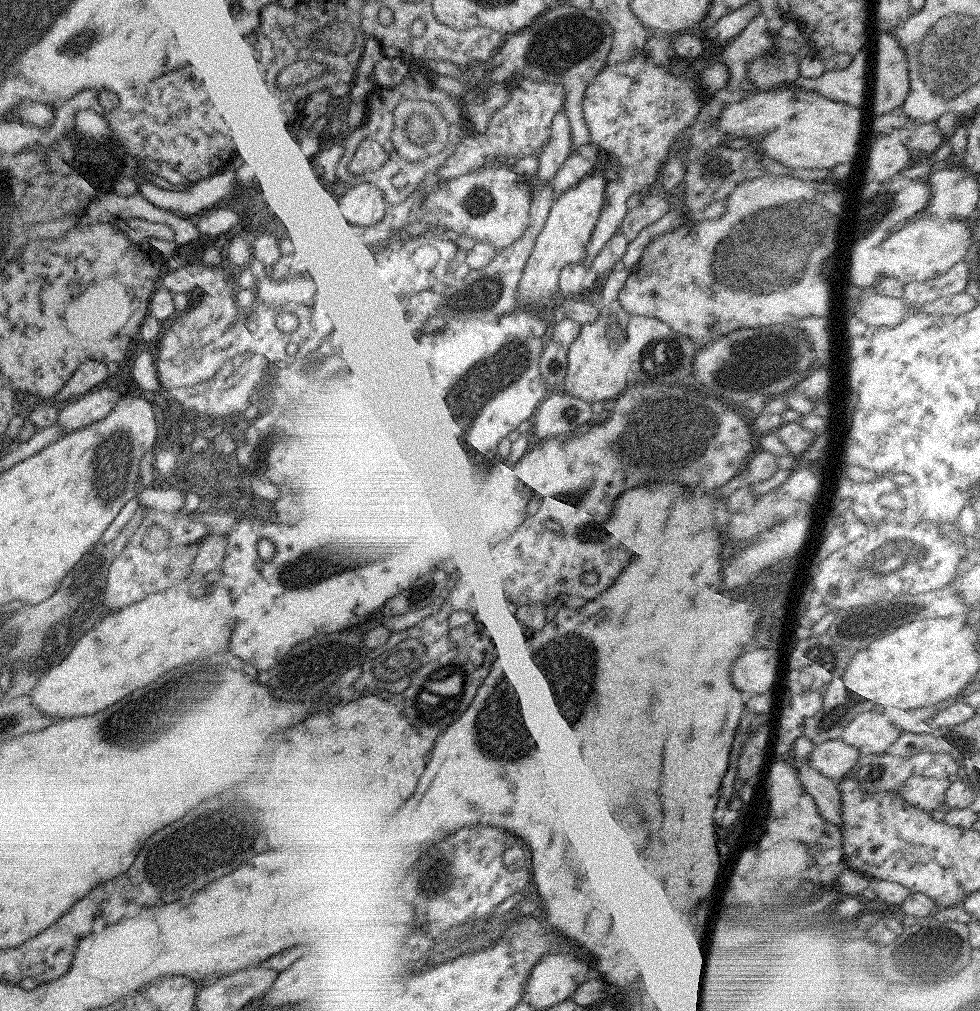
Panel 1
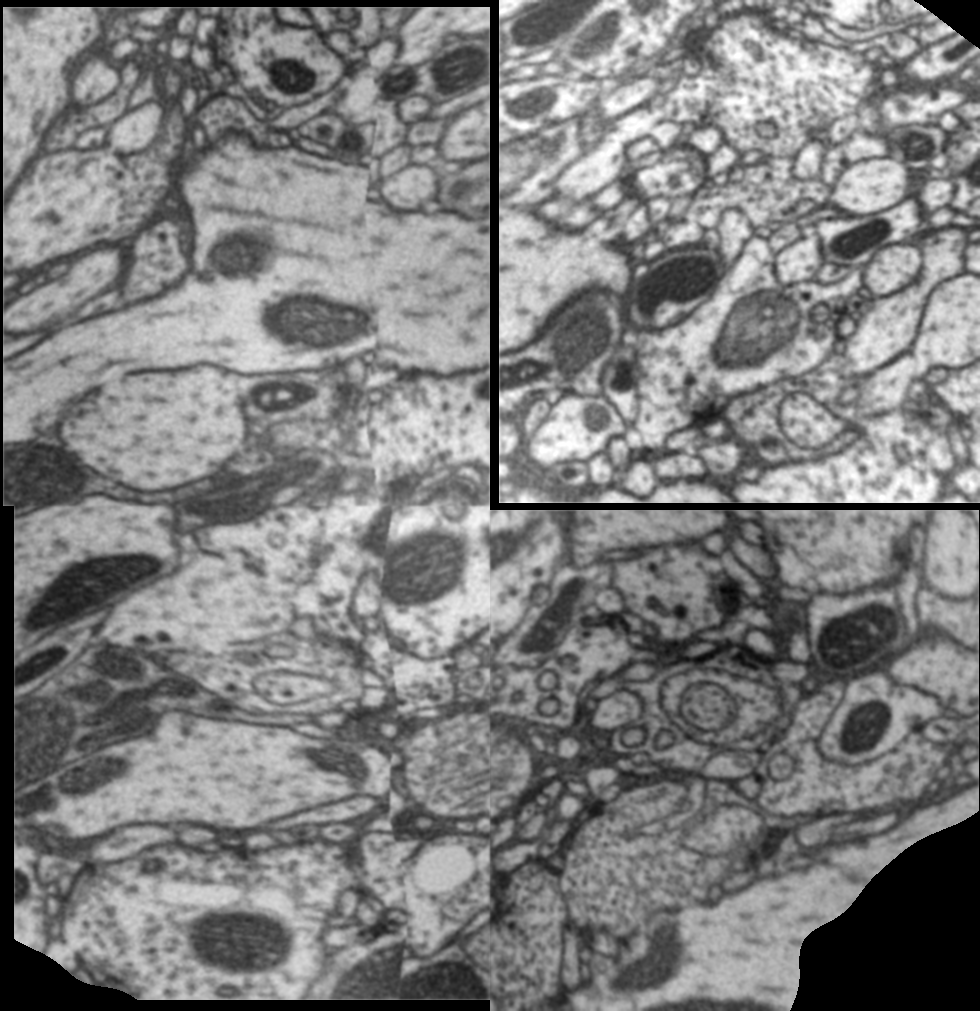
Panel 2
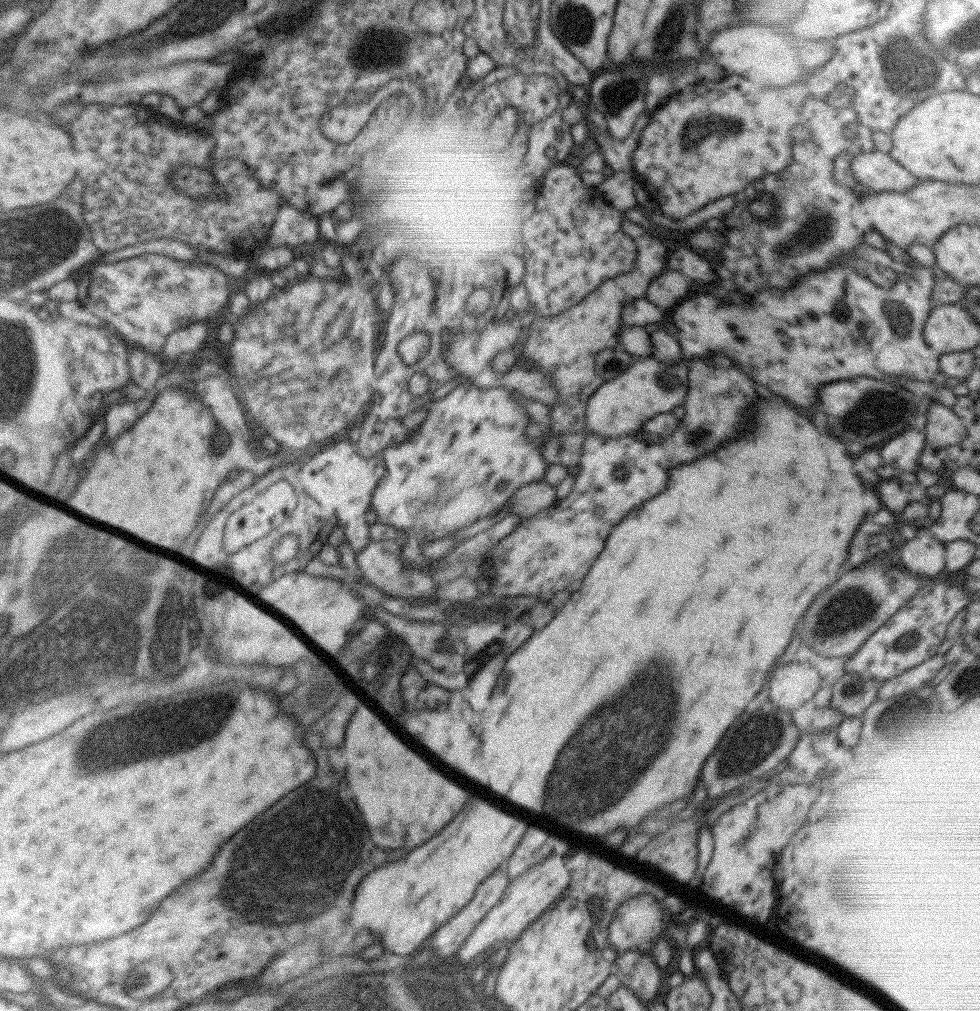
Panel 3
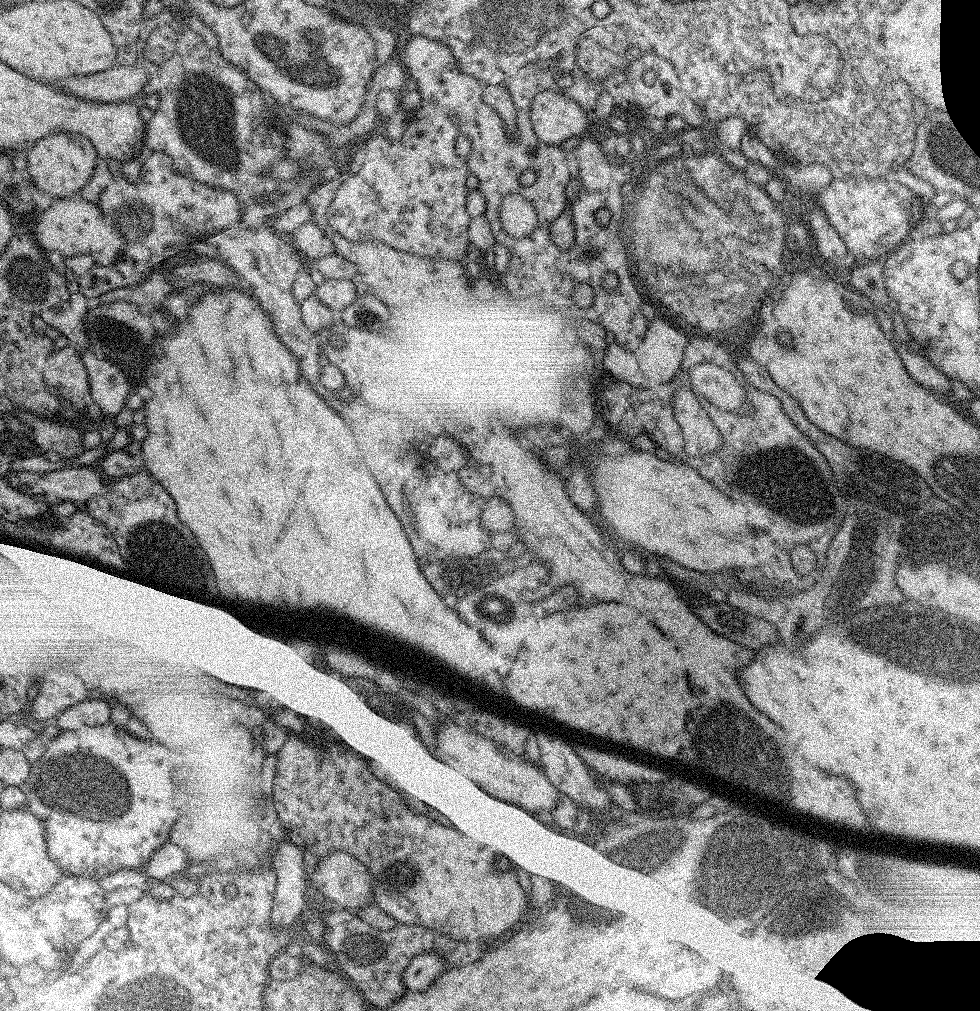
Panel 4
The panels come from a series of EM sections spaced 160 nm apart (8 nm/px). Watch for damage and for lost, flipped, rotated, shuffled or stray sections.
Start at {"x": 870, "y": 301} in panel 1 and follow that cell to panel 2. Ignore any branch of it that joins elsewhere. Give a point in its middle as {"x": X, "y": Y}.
{"x": 807, "y": 159}

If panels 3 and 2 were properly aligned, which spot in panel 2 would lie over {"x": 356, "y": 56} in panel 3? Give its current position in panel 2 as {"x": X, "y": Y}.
{"x": 667, "y": 868}

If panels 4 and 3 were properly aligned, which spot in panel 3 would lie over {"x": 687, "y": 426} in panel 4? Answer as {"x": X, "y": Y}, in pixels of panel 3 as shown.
{"x": 305, "y": 532}

